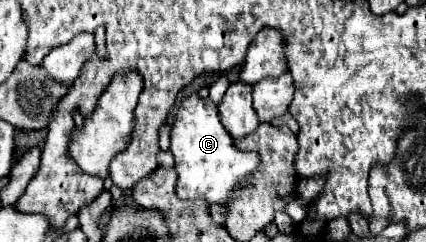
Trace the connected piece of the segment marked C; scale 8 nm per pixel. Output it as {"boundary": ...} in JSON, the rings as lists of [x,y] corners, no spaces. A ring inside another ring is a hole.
{"boundary":[[[199,95],[187,97],[177,109],[177,117],[171,127],[171,153],[175,157],[175,171],[177,171],[175,191],[177,191],[177,197],[185,201],[205,199],[207,203],[229,203],[231,199],[235,199],[241,185],[247,183],[249,175],[261,165],[261,157],[257,155],[257,151],[237,149],[235,139],[221,125],[217,105],[211,99],[201,99]]]}

